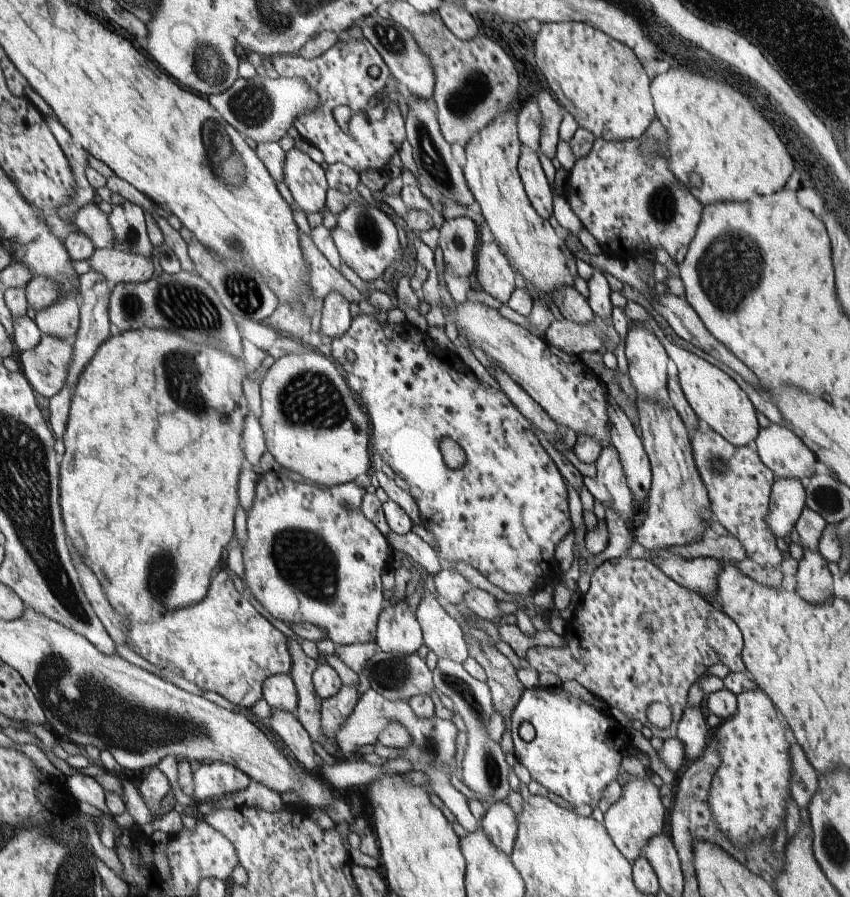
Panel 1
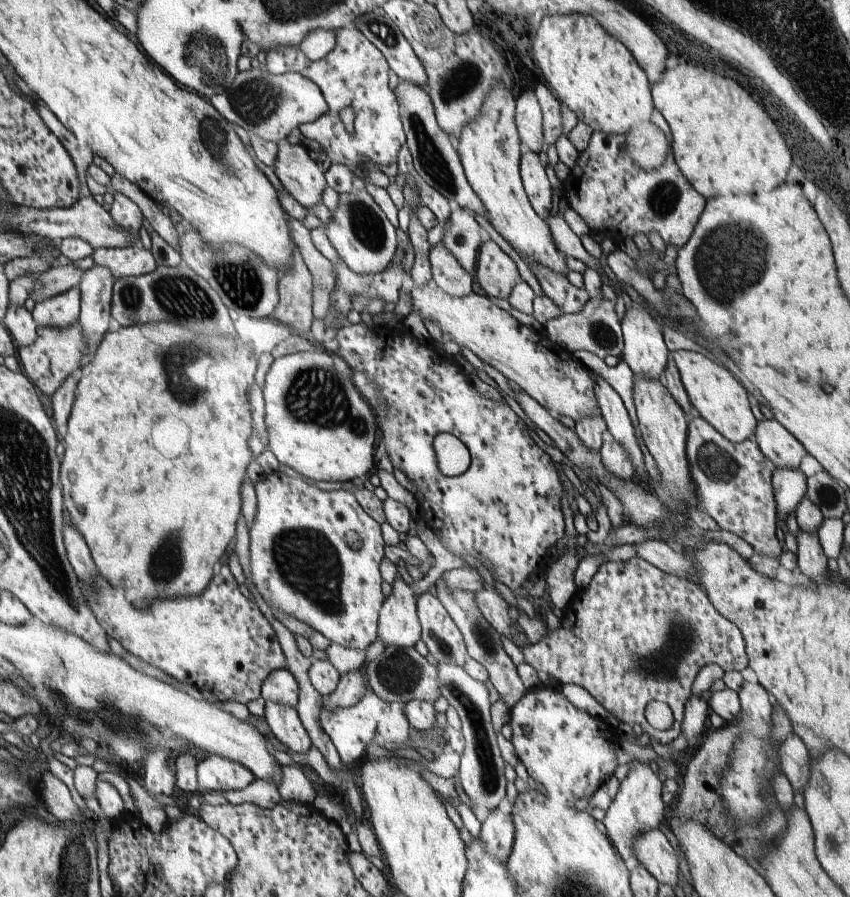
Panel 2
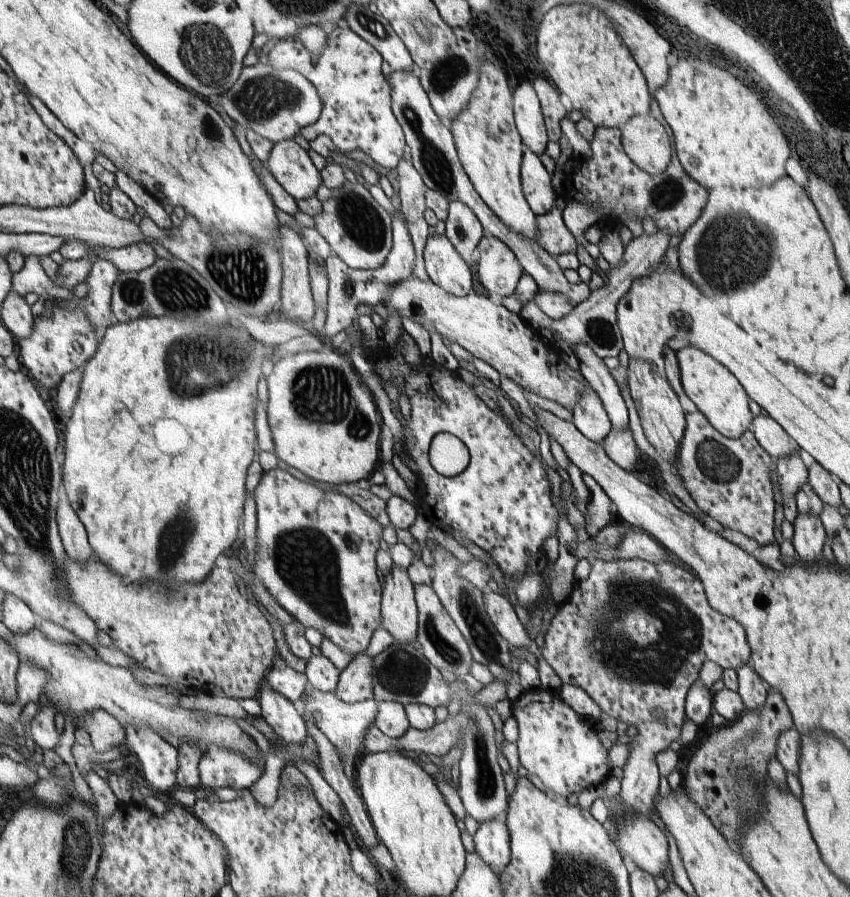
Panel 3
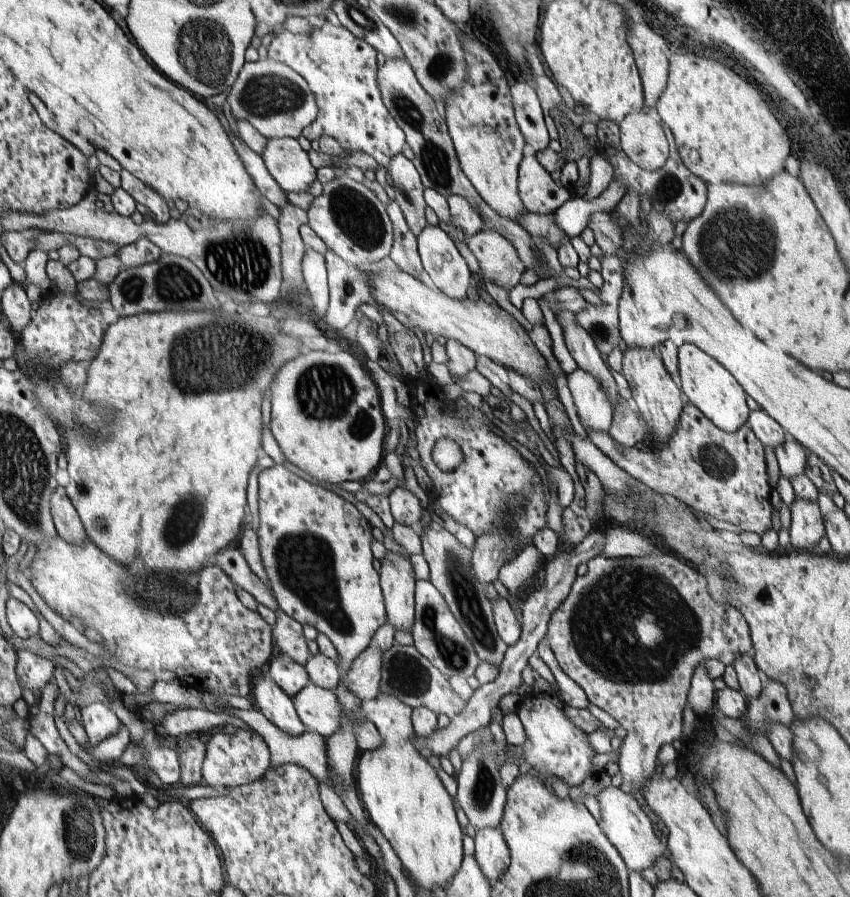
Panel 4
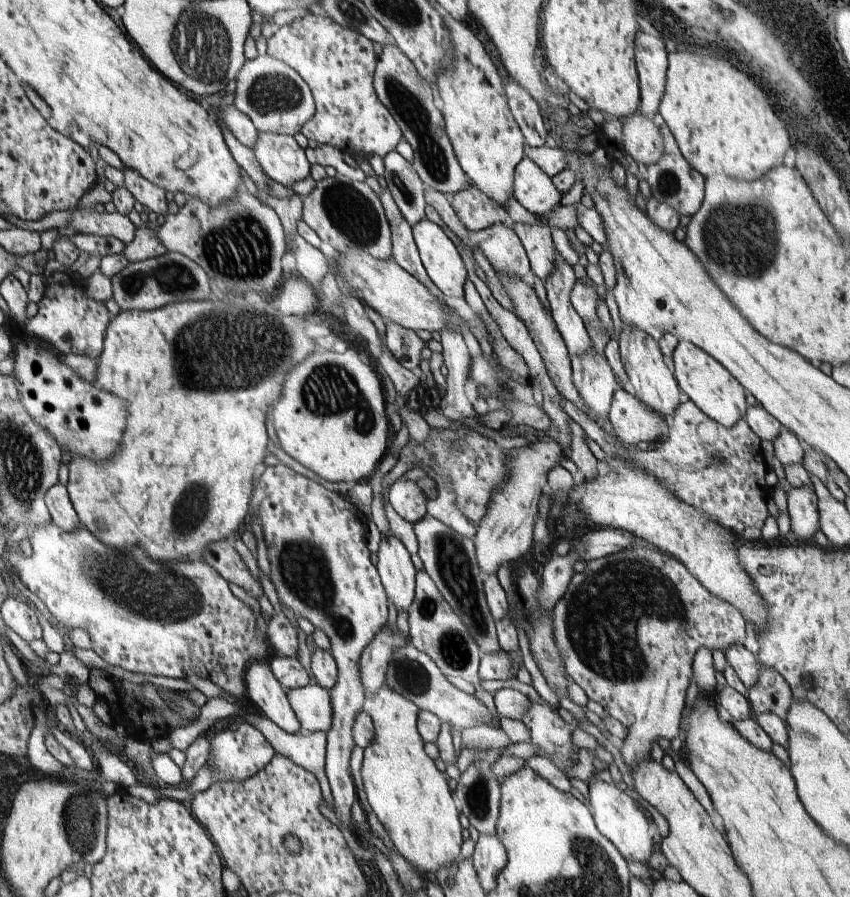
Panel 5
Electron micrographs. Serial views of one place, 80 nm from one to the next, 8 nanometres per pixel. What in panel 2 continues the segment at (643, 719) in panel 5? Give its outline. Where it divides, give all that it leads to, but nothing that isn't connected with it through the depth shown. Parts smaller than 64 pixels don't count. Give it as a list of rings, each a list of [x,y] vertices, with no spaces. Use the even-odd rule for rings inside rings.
[[[632,557],[627,561],[605,561],[602,563],[597,572],[592,577],[592,580],[586,589],[577,589],[572,600],[569,601],[564,611],[564,615],[560,618],[560,626],[554,630],[548,630],[547,635],[539,640],[536,644],[522,648],[525,662],[530,663],[534,668],[537,668],[538,673],[550,675],[557,680],[559,686],[567,685],[568,683],[577,684],[584,687],[610,714],[610,719],[621,722],[626,722],[630,725],[640,724],[643,732],[646,732],[650,737],[648,746],[654,744],[670,744],[678,735],[682,734],[681,724],[685,715],[685,704],[689,700],[692,683],[698,674],[699,670],[706,664],[717,663],[724,671],[742,672],[744,668],[749,666],[749,658],[745,649],[745,642],[741,630],[731,620],[724,618],[710,602],[708,595],[701,584],[696,584],[686,578],[680,578],[676,574],[671,575],[663,570],[657,569],[649,562],[642,560],[640,557]],[[655,700],[661,700],[670,707],[674,715],[674,724],[670,726],[670,730],[659,731],[648,724],[644,718],[643,708]],[[630,759],[630,770],[621,781],[616,797],[606,811],[603,819],[608,836],[612,844],[617,848],[626,866],[631,870],[637,864],[633,853],[633,838],[638,833],[644,833],[648,829],[658,829],[660,823],[665,822],[664,807],[662,801],[663,782],[658,777],[658,772],[652,762],[644,763],[640,760]]]

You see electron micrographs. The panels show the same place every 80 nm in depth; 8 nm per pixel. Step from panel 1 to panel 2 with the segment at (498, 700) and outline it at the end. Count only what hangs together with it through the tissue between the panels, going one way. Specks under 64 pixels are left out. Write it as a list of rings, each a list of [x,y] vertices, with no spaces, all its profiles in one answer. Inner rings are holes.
[[[442,577],[435,582],[435,587],[438,600],[442,602],[464,637],[470,658],[480,661],[486,667],[489,680],[495,688],[494,697],[501,698],[506,706],[511,709],[527,690],[517,673],[517,666],[512,663],[510,656],[504,651],[500,633],[486,620],[486,617],[478,608],[473,591],[464,589],[454,589],[451,591]]]

